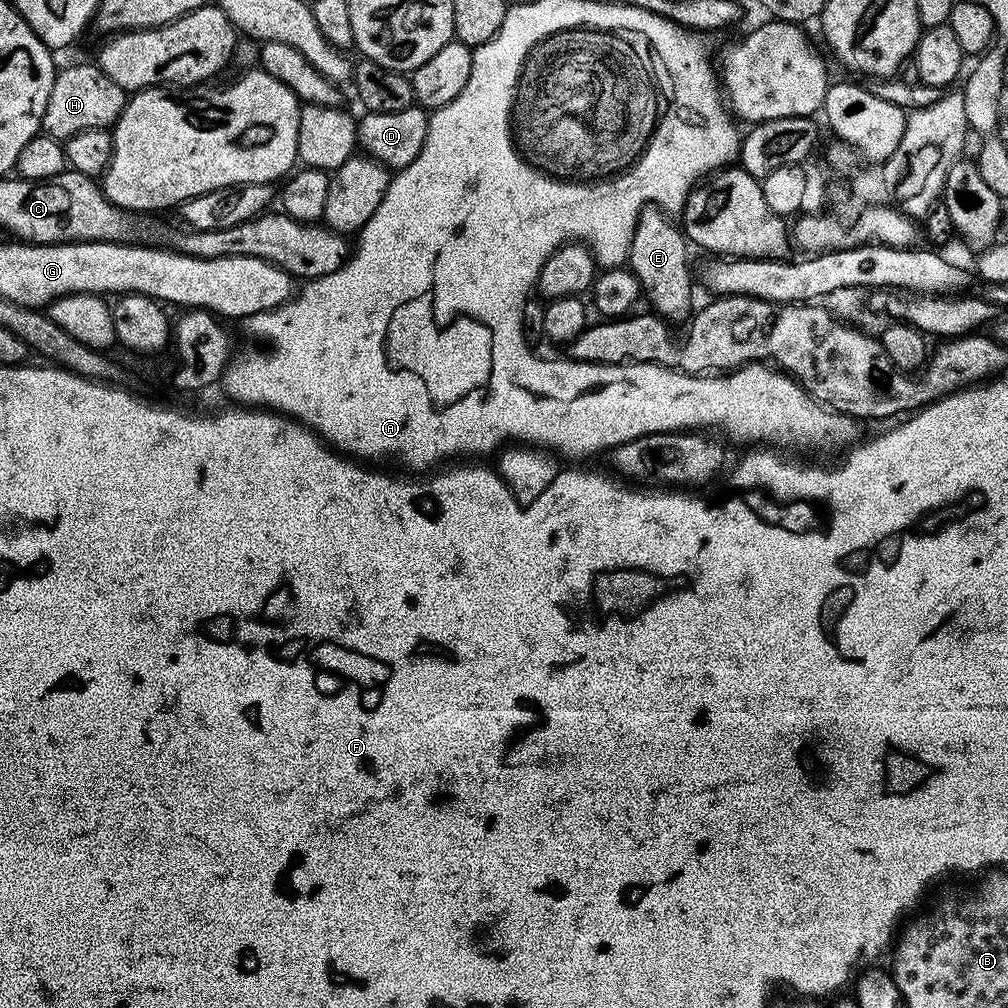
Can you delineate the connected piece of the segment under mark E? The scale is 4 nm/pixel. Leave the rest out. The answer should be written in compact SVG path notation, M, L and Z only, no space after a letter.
M645 205L636 223L634 238L630 242L626 264L631 272L636 275L643 297L646 300L648 298L651 304L649 307L666 322L676 324L676 322L682 321L682 323L685 323L691 317L694 307L692 308L692 280L688 266L688 248L690 249L690 246L683 229L677 223L675 225L671 220L673 219L657 206Z

